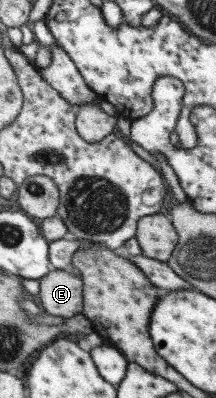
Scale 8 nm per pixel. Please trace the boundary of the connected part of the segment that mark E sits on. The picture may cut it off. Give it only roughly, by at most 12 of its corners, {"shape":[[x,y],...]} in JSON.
{"shape":[[51,269],[38,280],[37,304],[51,316],[82,312],[82,280]]}

